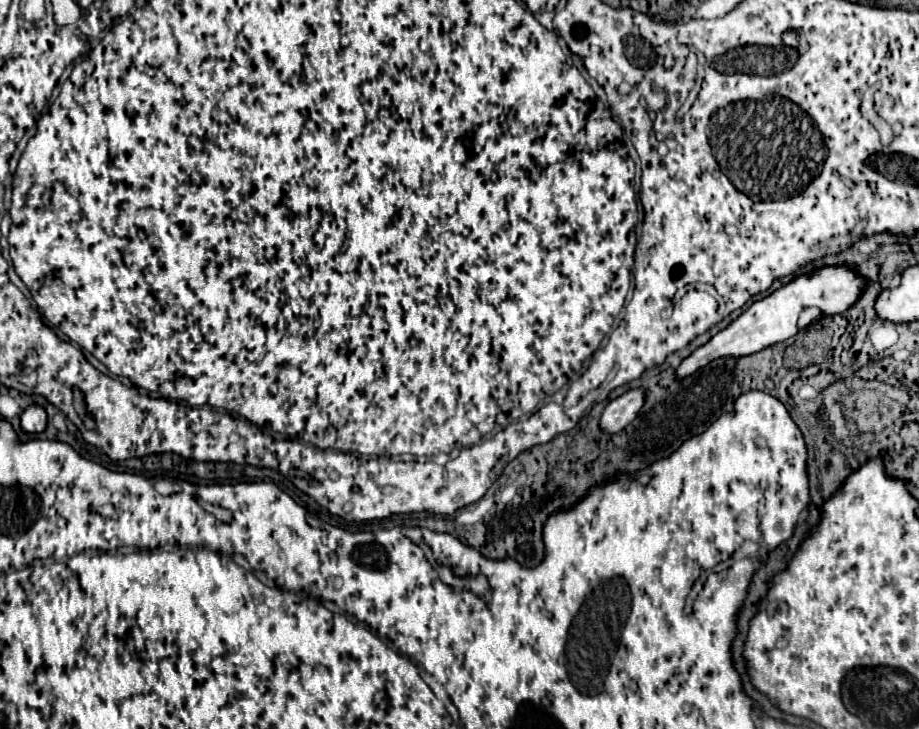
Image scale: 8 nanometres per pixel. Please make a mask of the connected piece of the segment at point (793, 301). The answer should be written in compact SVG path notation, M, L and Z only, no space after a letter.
M837 264L837 266L823 266L813 270L811 274L801 274L793 278L789 284L781 286L779 290L771 292L769 296L753 302L737 320L733 320L725 330L715 334L705 346L697 348L689 358L681 362L677 368L677 376L685 378L695 374L699 368L707 366L715 358L723 356L747 356L759 350L765 350L767 346L773 346L777 342L789 340L799 332L797 318L803 306L817 306L825 314L843 314L847 312L863 294L867 288L865 276L859 272L853 264Z

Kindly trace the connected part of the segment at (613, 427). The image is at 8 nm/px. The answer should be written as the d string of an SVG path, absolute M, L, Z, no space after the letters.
M631 388L625 394L621 394L619 398L611 400L603 410L601 428L609 434L621 432L639 414L639 410L643 406L643 400L645 400L645 394L647 392L643 388Z

